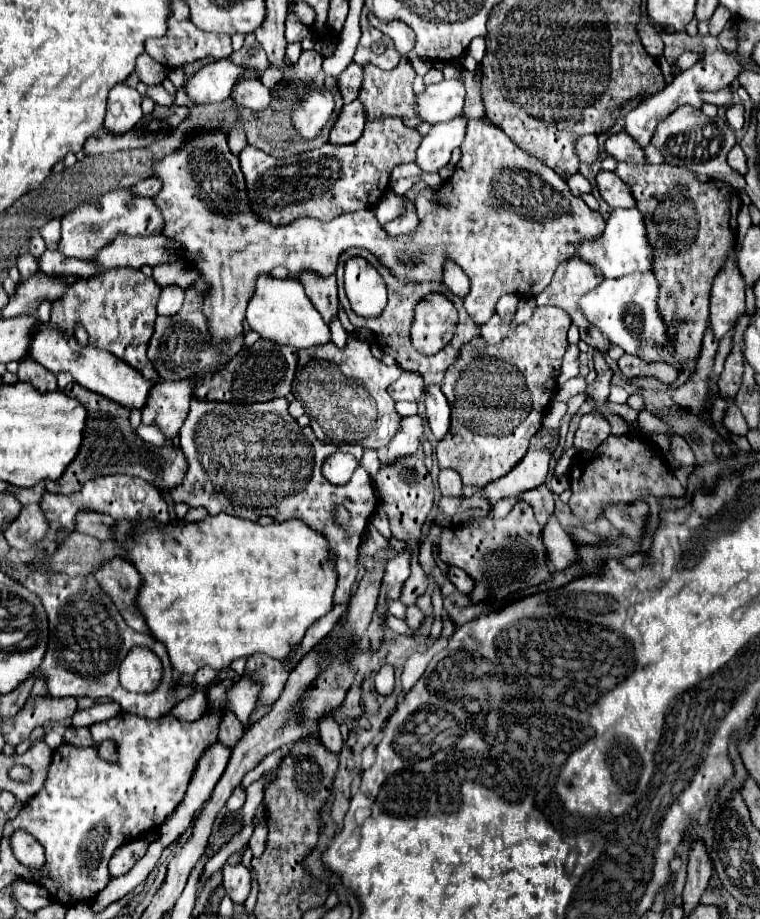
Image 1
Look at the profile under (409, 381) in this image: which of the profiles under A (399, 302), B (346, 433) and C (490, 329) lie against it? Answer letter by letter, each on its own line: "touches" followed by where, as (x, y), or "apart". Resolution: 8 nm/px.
A: touches (413, 371)
B: touches (390, 385)
C: apart

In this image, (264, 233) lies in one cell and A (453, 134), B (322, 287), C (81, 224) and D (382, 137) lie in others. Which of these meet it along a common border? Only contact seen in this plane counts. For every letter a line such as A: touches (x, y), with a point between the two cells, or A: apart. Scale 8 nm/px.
A: touches (465, 133)
B: touches (315, 272)
C: touches (159, 213)
D: touches (293, 220)

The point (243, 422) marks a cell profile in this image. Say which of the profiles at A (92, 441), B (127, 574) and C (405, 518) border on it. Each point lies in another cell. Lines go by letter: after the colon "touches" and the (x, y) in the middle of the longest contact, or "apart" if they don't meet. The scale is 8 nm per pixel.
A: touches (186, 471)
B: apart
C: touches (374, 490)

